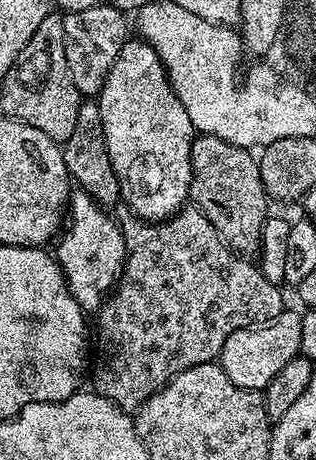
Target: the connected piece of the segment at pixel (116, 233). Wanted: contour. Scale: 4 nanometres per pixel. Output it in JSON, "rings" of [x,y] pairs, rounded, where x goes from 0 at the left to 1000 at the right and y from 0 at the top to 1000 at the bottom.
{"rings":[[[231,413],[209,452],[209,483],[171,528],[171,561],[215,615],[215,635],[278,680],[301,678],[370,622],[392,593],[392,565],[405,559],[377,483],[326,457],[339,459],[282,417]]]}

